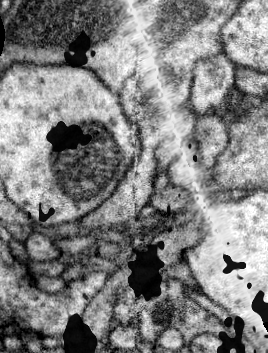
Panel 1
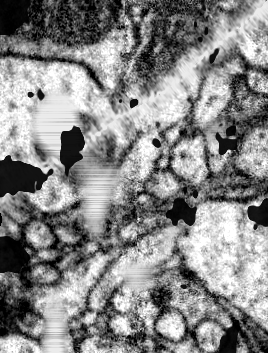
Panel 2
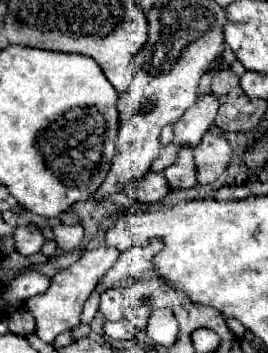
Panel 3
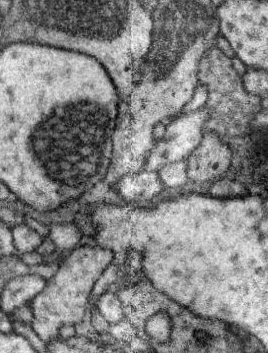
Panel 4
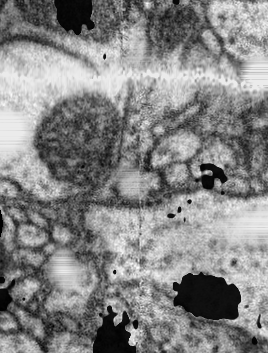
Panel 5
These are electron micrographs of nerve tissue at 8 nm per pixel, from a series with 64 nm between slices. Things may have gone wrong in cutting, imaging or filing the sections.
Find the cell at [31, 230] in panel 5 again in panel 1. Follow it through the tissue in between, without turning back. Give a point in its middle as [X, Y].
[39, 247]

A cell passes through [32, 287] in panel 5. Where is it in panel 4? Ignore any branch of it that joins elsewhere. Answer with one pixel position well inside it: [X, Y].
[21, 290]

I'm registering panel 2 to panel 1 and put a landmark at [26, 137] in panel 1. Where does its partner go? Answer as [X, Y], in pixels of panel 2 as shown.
[16, 134]

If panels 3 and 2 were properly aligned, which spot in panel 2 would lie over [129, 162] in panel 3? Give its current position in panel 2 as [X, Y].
[135, 157]

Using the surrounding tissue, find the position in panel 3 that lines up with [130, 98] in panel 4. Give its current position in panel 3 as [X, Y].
[130, 98]

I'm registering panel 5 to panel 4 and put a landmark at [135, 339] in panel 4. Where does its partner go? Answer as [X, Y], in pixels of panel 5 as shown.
[143, 339]

